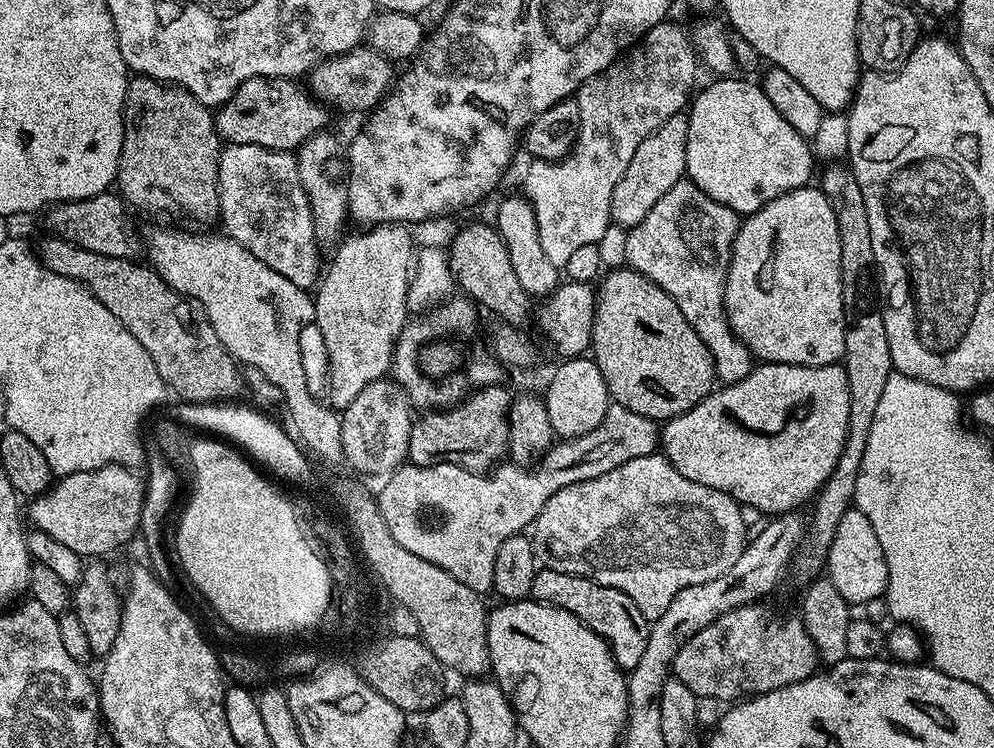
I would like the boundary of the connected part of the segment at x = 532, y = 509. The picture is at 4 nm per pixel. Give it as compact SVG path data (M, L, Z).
M612 402L606 410L606 418L602 418L602 422L598 422L590 434L553 443L539 457L540 465L537 468L526 468L523 463L504 462L487 474L481 474L453 464L435 464L423 468L411 462L405 463L383 481L384 489L378 492L380 513L398 546L410 550L410 554L418 554L418 558L426 558L426 562L434 562L434 566L446 570L446 574L454 574L454 578L470 586L470 590L484 594L492 588L498 546L502 546L506 538L521 535L524 527L527 524L529 527L539 516L542 506L546 506L551 496L571 484L598 478L634 458L653 455L657 451L660 434L657 421L634 414L634 410L626 410L626 406Z

